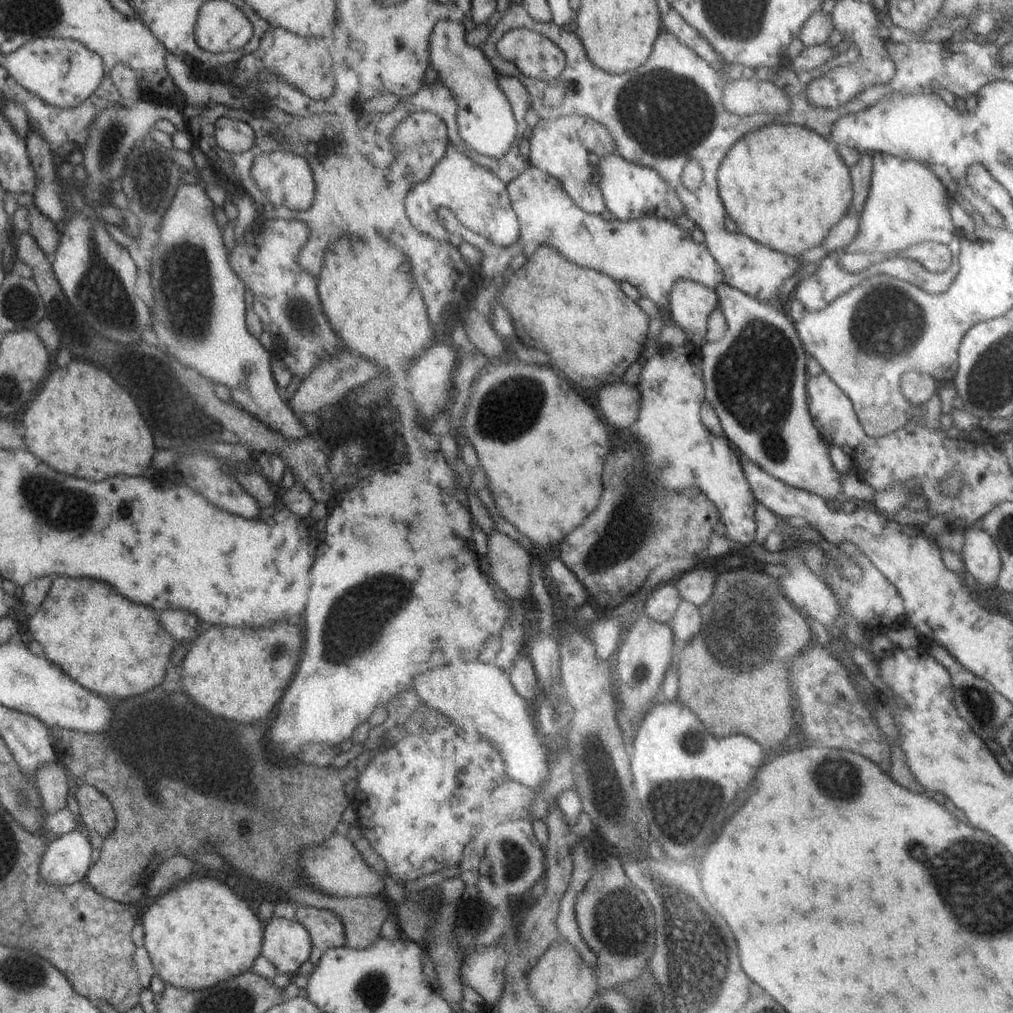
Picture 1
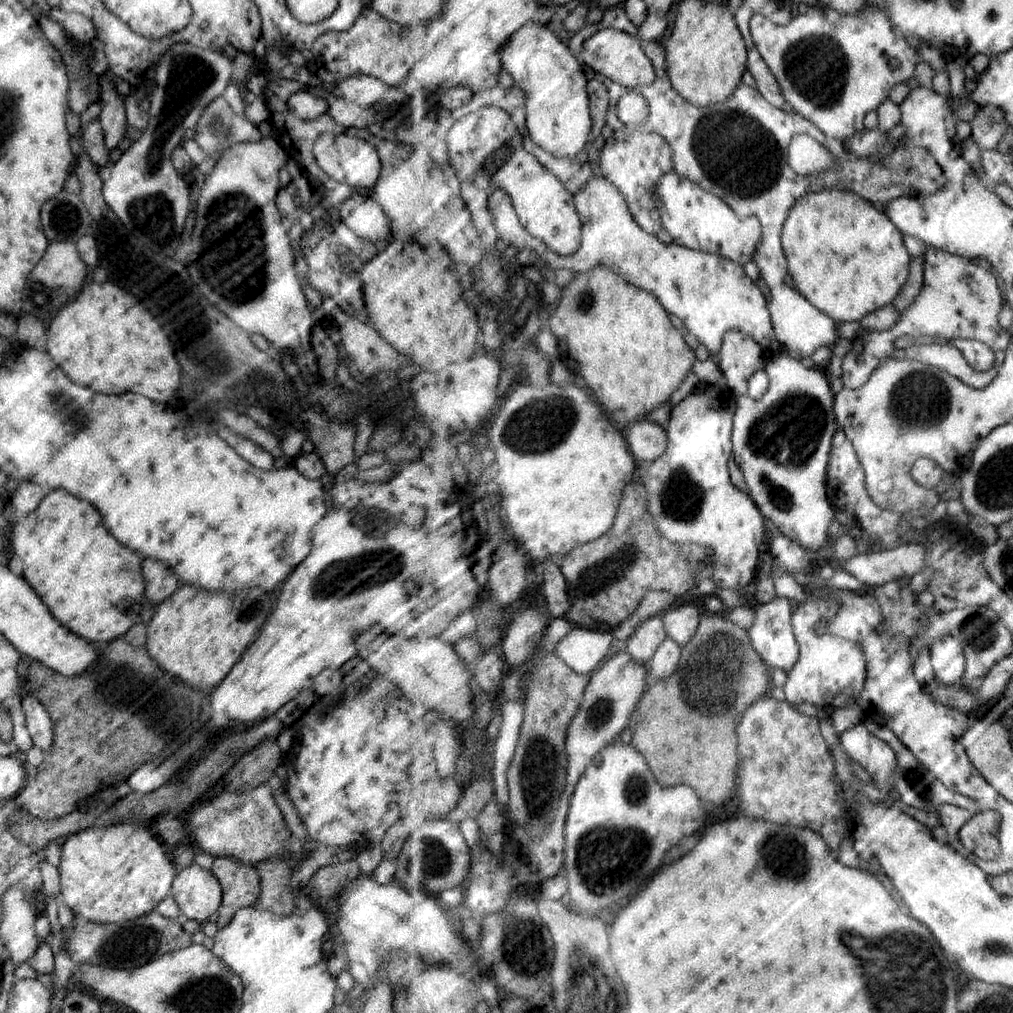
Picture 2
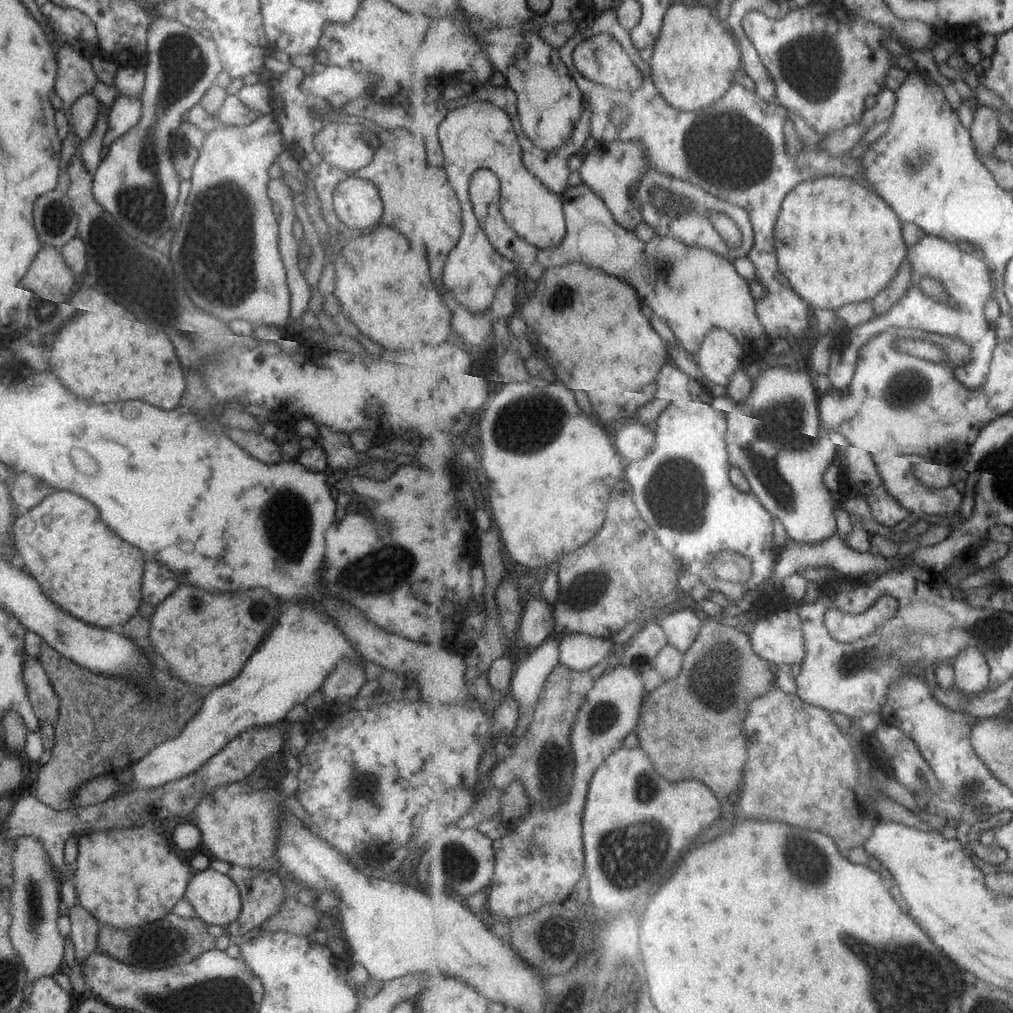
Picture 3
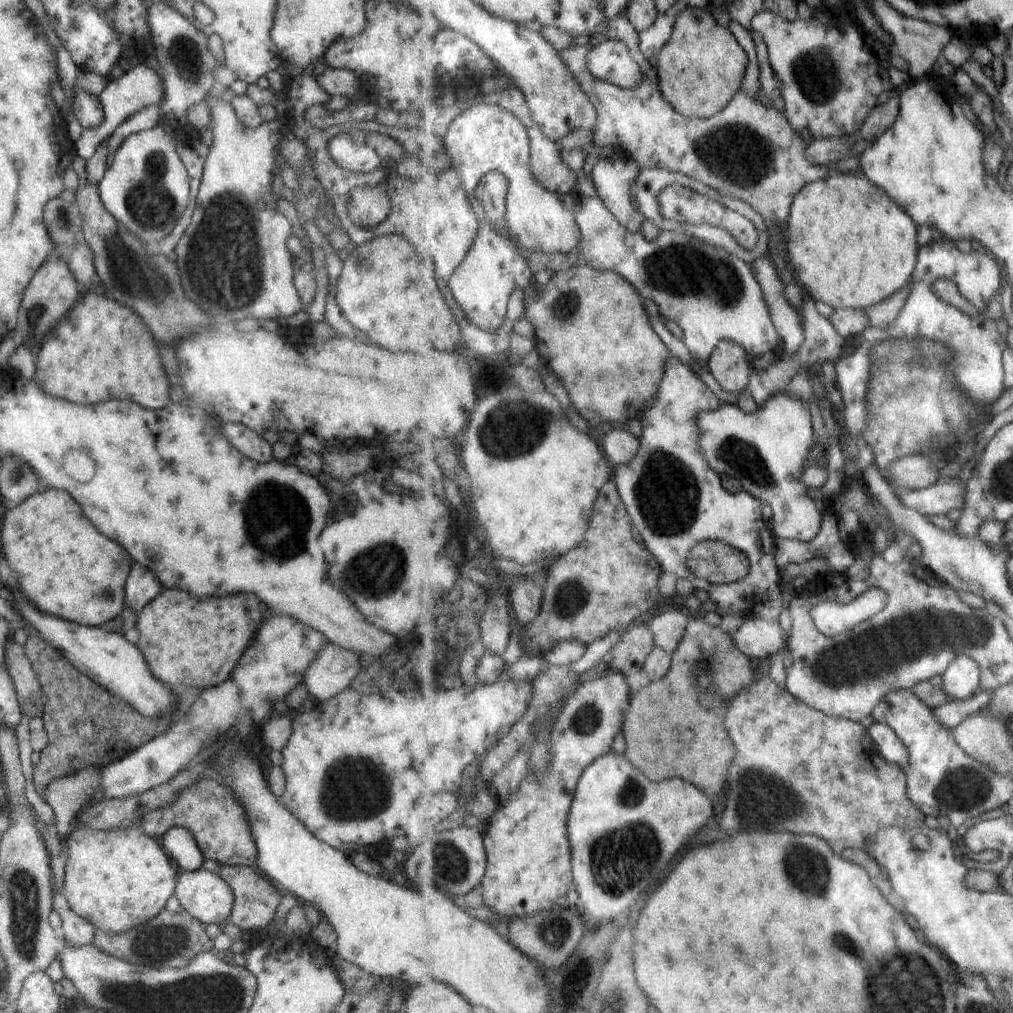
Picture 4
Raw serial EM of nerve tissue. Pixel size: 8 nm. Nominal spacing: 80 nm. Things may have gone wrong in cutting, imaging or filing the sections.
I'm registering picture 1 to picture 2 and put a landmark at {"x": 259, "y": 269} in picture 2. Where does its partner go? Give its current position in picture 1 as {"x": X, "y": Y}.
{"x": 211, "y": 313}

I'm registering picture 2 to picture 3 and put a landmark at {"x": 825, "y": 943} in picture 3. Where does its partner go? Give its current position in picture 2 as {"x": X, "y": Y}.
{"x": 818, "y": 948}

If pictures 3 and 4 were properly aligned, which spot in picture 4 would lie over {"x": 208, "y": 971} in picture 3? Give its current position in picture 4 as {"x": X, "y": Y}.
{"x": 199, "y": 969}

